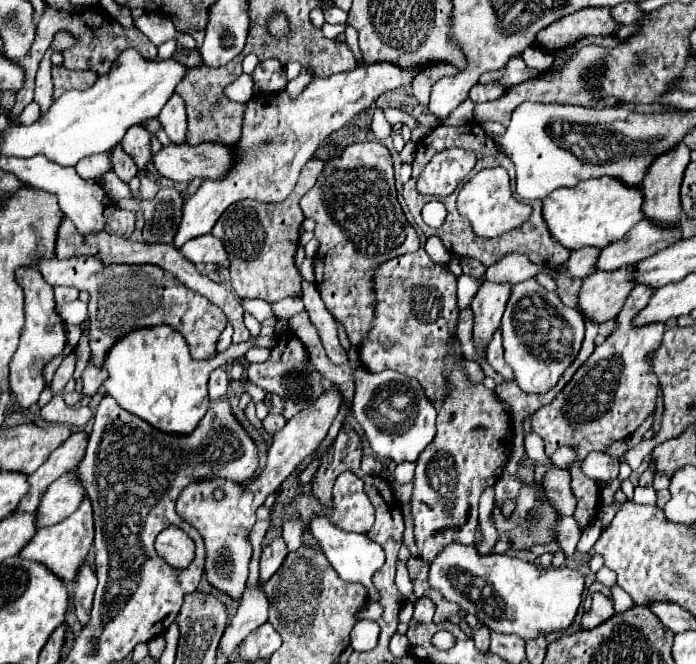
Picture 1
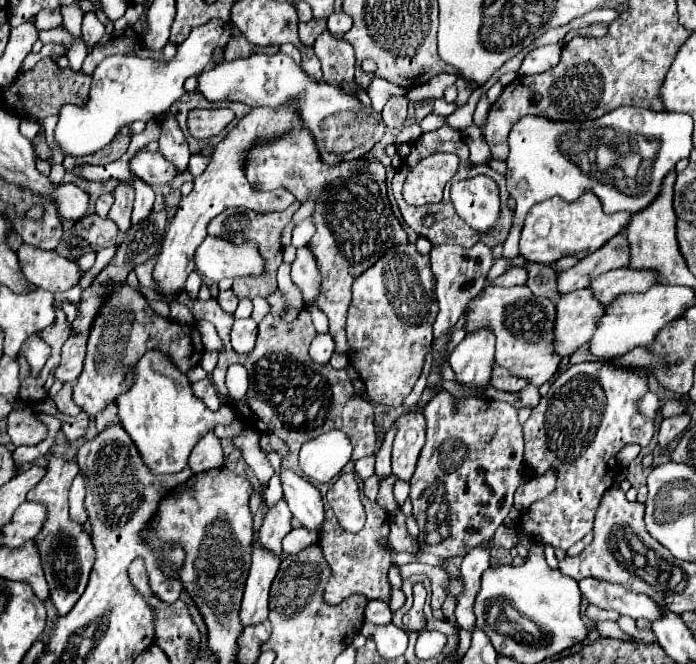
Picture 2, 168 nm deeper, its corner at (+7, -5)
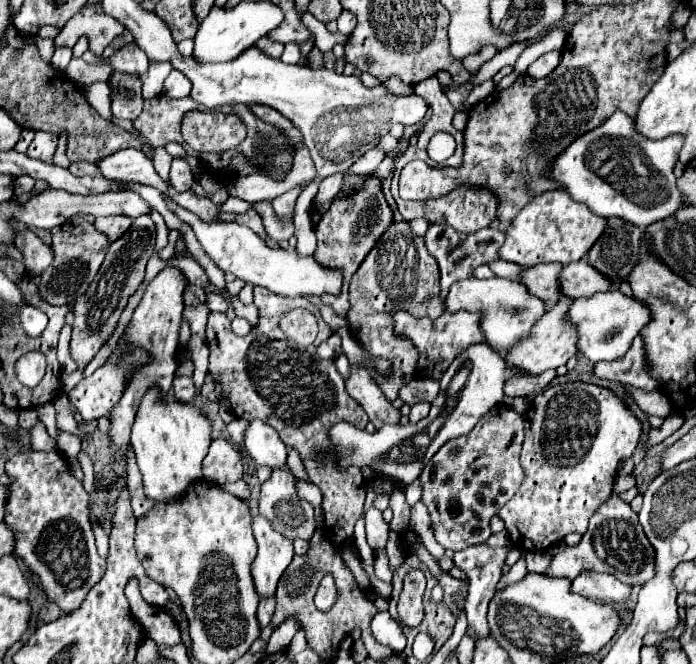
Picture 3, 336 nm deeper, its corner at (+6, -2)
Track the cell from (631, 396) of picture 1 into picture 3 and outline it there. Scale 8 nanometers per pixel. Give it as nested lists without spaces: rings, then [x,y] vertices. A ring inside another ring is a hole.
[[[582,381],[552,385],[538,393],[532,399],[526,419],[530,427],[526,427],[526,439],[520,457],[524,481],[520,491],[500,509],[498,517],[504,519],[512,545],[528,551],[544,551],[550,545],[562,541],[568,533],[584,535],[592,511],[596,511],[596,507],[612,495],[620,461],[632,457],[642,441],[644,431],[640,419],[612,389]]]

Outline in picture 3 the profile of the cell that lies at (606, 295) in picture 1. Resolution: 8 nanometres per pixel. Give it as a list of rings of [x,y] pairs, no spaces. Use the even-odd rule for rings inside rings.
[[[560,297],[558,303],[554,303],[546,315],[536,323],[536,327],[532,329],[528,339],[522,339],[508,355],[506,355],[506,363],[512,369],[522,369],[526,373],[540,373],[546,369],[556,369],[560,365],[566,365],[566,361],[570,357],[576,355],[576,343],[578,343],[578,331],[576,327],[570,323],[568,317],[568,309],[574,303],[572,297]]]

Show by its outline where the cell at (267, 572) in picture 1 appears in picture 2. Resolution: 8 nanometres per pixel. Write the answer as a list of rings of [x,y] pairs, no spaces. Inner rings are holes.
[[[281,498],[273,508],[269,508],[263,516],[263,524],[259,528],[259,536],[257,540],[267,548],[271,550],[273,554],[283,554],[281,550],[281,540],[285,538],[285,534],[289,534],[293,530],[291,526],[291,510],[287,506],[287,502]]]

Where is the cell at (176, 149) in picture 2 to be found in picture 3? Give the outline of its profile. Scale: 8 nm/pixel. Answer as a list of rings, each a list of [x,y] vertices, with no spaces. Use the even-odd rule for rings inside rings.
[[[174,157],[170,167],[170,183],[176,187],[176,191],[188,191],[194,185],[194,181],[196,179],[192,175],[188,161],[184,161],[182,157]]]

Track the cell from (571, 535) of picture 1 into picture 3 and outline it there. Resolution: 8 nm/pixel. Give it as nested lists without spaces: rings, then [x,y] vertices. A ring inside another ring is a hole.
[[[530,551],[526,553],[526,565],[528,571],[536,571],[536,573],[544,573],[544,569],[548,569],[552,555],[548,551]]]

